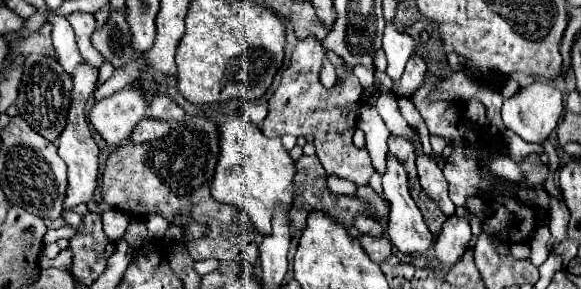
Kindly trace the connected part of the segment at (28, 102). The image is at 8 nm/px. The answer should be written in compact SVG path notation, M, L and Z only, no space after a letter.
M28 55L24 59L24 73L20 81L20 91L16 99L18 113L22 119L44 139L50 139L56 143L60 133L66 127L66 117L68 117L68 107L72 103L72 77L62 69L62 65L44 55Z

